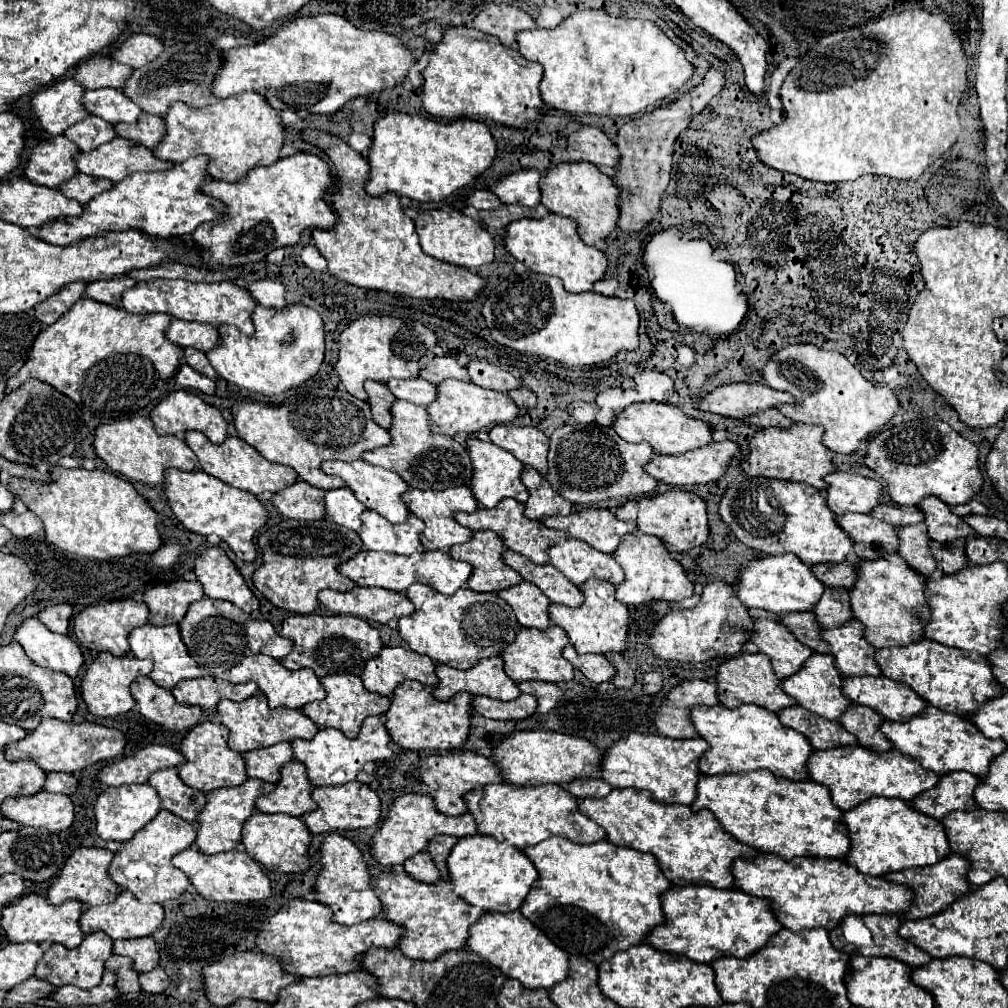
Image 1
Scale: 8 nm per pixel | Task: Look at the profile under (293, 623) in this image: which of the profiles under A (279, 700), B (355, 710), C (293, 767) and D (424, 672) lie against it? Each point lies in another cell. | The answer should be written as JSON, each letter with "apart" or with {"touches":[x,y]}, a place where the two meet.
{"A":{"touches":[299,668]},"B":{"touches":[338,673]},"C":"apart","D":{"touches":[370,659]}}

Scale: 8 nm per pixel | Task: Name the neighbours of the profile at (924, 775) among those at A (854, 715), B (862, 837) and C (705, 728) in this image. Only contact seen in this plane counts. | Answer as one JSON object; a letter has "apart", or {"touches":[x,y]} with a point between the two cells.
{"A":{"touches":[873,750]},"B":{"touches":[877,796]},"C":{"touches":[806,765]}}

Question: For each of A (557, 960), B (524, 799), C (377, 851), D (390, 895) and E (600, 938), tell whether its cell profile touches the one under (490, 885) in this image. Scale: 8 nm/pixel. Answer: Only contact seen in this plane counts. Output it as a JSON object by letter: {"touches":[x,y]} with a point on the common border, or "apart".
{"A":{"touches":[501,912]},"B":{"touches":[500,840]},"C":{"touches":[467,834]},"D":{"touches":[463,899]},"E":{"touches":[535,879]}}

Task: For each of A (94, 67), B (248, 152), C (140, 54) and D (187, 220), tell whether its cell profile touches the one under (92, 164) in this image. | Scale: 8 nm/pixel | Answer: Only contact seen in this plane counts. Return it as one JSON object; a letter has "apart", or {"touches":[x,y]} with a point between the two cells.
{"A":"apart","B":{"touches":[160,158]},"C":"apart","D":{"touches":[143,171]}}

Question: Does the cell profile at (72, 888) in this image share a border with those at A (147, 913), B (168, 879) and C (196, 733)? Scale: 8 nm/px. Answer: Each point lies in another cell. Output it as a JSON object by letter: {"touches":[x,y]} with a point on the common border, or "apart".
{"A":{"touches":[105,903]},"B":{"touches":[109,875]},"C":"apart"}

